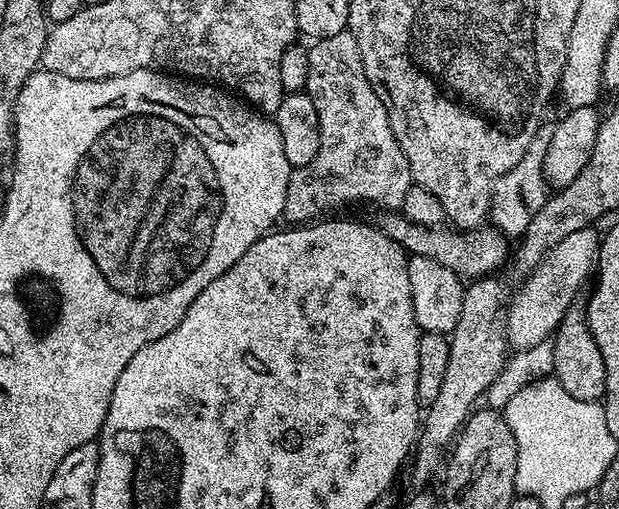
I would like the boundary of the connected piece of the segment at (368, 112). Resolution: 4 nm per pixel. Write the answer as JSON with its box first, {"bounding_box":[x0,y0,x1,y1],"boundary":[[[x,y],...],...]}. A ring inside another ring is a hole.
{"bounding_box":[283,28,414,224],"boundary":[[[345,28],[334,36],[315,39],[308,46],[308,55],[310,76],[306,92],[314,100],[322,140],[318,156],[310,164],[293,169],[286,188],[283,221],[308,224],[347,202],[369,202],[381,206],[381,211],[395,211],[414,184],[412,173],[390,128],[386,108],[378,100],[378,92],[370,88],[370,80],[366,80],[358,40]]]}

